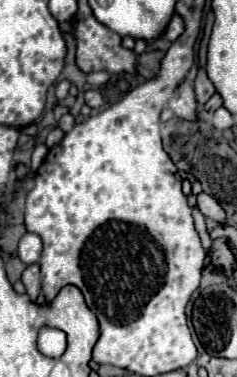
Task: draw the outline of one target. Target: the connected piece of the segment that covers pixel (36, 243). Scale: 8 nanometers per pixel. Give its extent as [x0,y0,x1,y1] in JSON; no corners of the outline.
[19,233,41,265]

